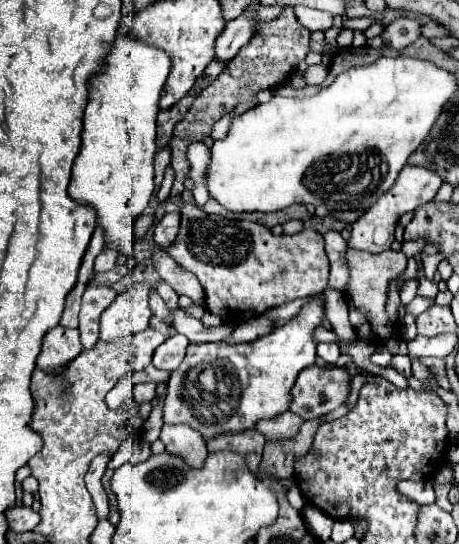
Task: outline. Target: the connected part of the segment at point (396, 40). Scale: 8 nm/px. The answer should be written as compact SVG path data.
M397 18L385 28L381 36L369 38L367 46L373 46L373 48L389 46L389 48L401 50L409 46L413 40L417 40L419 36L421 36L421 24L417 18Z

